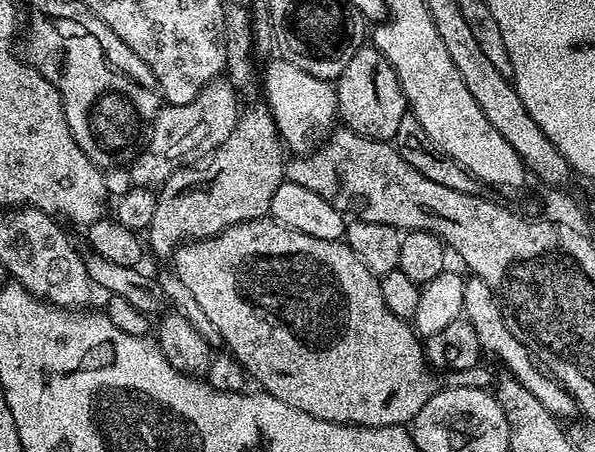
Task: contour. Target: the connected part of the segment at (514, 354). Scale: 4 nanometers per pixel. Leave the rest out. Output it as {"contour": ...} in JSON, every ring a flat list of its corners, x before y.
{"contour":[[469,276,464,282,464,310,463,320,469,321,478,331,478,343,483,352,488,352,498,357,505,365,509,374,519,379,528,391,535,395,546,407,546,411,556,414,561,419,567,419,578,406,575,397,571,397,559,381,553,379,534,360,528,348,517,340,514,331,510,331,508,322,504,320,504,311,499,301,496,300,492,288,481,277]]}

